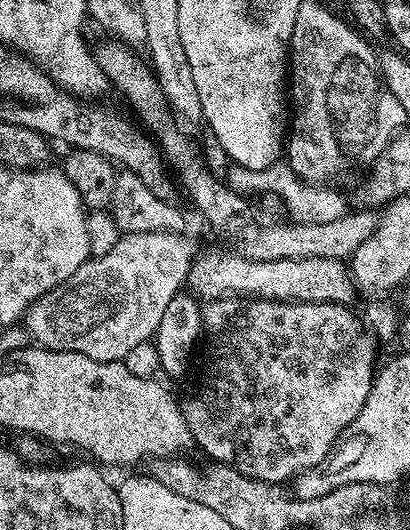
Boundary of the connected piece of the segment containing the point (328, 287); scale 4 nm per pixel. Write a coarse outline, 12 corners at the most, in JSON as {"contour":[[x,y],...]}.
{"contour":[[196,255],[186,287],[224,296],[346,304],[357,296],[333,258]]}

